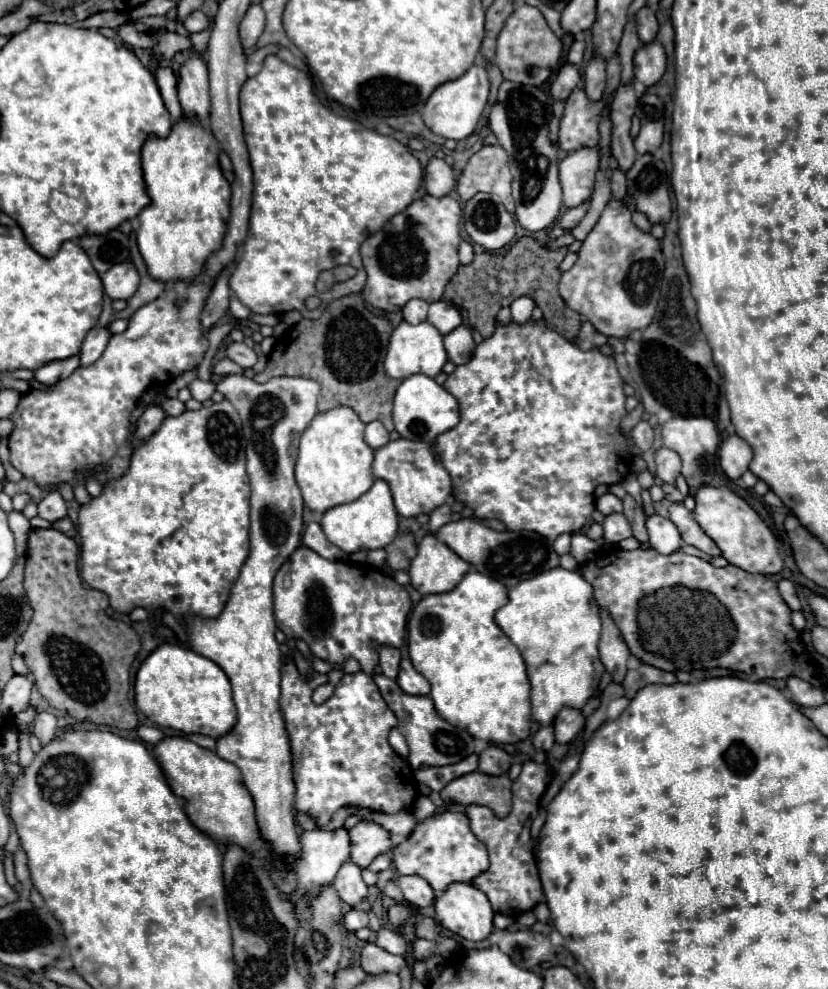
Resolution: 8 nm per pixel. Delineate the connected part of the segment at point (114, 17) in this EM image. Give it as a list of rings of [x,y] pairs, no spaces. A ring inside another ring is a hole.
[[[106,11],[106,13],[96,13],[88,19],[84,19],[84,23],[78,23],[80,27],[86,27],[86,29],[100,29],[100,27],[120,27],[128,23],[128,15],[124,13],[118,13],[118,11]]]

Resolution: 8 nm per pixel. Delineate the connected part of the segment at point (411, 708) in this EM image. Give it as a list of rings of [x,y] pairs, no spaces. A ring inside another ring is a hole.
[[[378,675],[376,683],[378,683],[378,689],[380,689],[382,697],[386,699],[388,707],[394,711],[394,715],[398,719],[398,729],[406,737],[406,743],[410,747],[408,763],[410,763],[412,769],[418,769],[420,765],[450,765],[450,763],[458,763],[460,759],[466,759],[468,755],[474,753],[472,735],[468,735],[464,729],[458,729],[458,727],[450,725],[448,721],[440,719],[436,715],[434,703],[432,703],[432,699],[428,695],[424,695],[424,697],[408,695],[408,693],[404,693],[398,687],[398,683],[394,679],[388,679],[384,675]]]

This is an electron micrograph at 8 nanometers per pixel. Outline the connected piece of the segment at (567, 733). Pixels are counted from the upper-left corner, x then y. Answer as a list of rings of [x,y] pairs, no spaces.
[[[562,707],[562,711],[554,719],[556,743],[568,743],[568,741],[572,741],[582,727],[584,727],[584,715],[582,715],[582,711],[580,709],[572,709],[572,707]]]

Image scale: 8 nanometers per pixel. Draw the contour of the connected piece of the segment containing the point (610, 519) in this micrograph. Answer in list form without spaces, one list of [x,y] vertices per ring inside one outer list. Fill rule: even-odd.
[[[612,513],[612,515],[606,515],[604,517],[604,535],[602,539],[606,543],[618,543],[622,539],[628,539],[632,535],[632,529],[628,527],[628,521],[622,513]]]

